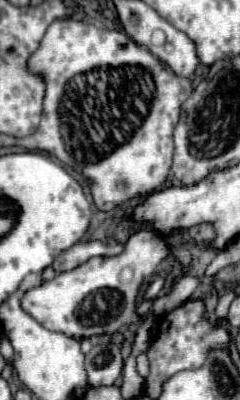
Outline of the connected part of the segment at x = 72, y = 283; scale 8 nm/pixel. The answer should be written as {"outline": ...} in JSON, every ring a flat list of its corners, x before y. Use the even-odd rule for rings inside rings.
{"outline":[[141,229,129,237,125,251,115,257,93,257,73,271,59,273,55,279,29,289,21,305,33,319,51,331,65,333,75,339,91,335,113,335,125,325,139,323,135,301,145,275,151,275,155,267,167,257,169,249,163,237,151,229],[87,301,87,305,83,305]]}

